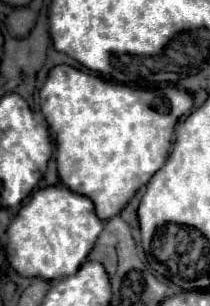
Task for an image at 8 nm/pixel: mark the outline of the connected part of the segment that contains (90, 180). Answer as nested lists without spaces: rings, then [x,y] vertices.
[[[54,66],[48,72],[48,78],[40,90],[42,114],[52,128],[52,137],[56,142],[56,162],[60,180],[78,194],[88,196],[100,220],[108,220],[130,202],[130,198],[160,170],[172,148],[174,126],[180,116],[190,114],[192,96],[176,86],[166,86],[163,96],[156,90],[138,90],[126,84],[116,84],[102,80],[100,76],[88,74],[74,66]]]

